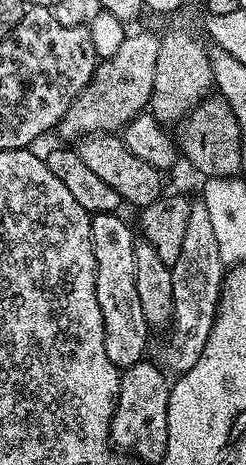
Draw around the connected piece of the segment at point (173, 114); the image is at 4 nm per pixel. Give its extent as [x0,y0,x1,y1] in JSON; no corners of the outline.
[148,28,215,126]

